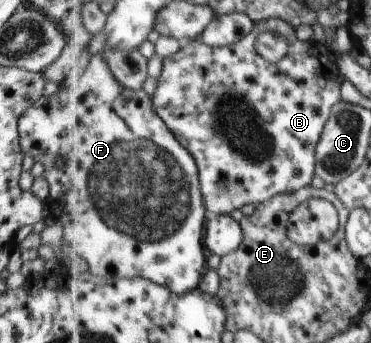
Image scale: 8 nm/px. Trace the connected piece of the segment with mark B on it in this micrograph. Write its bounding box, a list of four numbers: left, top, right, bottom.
[154,19,343,216]

